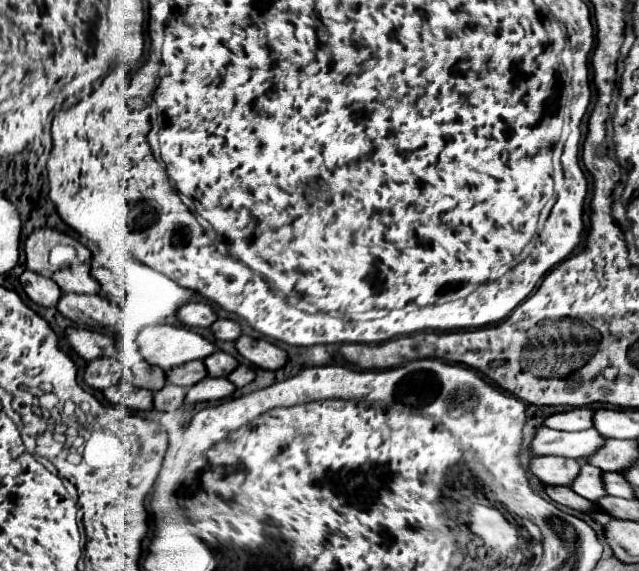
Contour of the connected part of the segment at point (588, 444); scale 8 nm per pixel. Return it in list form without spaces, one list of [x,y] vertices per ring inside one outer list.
[[[539,428],[533,440],[533,454],[535,456],[563,456],[583,462],[583,458],[591,458],[599,452],[599,446],[605,446],[605,438],[595,430],[581,430],[581,432],[559,432],[551,428]]]

